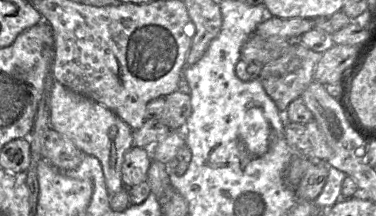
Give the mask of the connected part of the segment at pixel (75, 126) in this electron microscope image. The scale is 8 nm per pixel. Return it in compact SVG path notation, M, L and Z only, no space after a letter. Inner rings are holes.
M54 81L50 96L51 128L68 137L85 154L96 157L102 165L110 195L125 188L122 165L127 151L133 147L133 130L114 112L94 100Z

